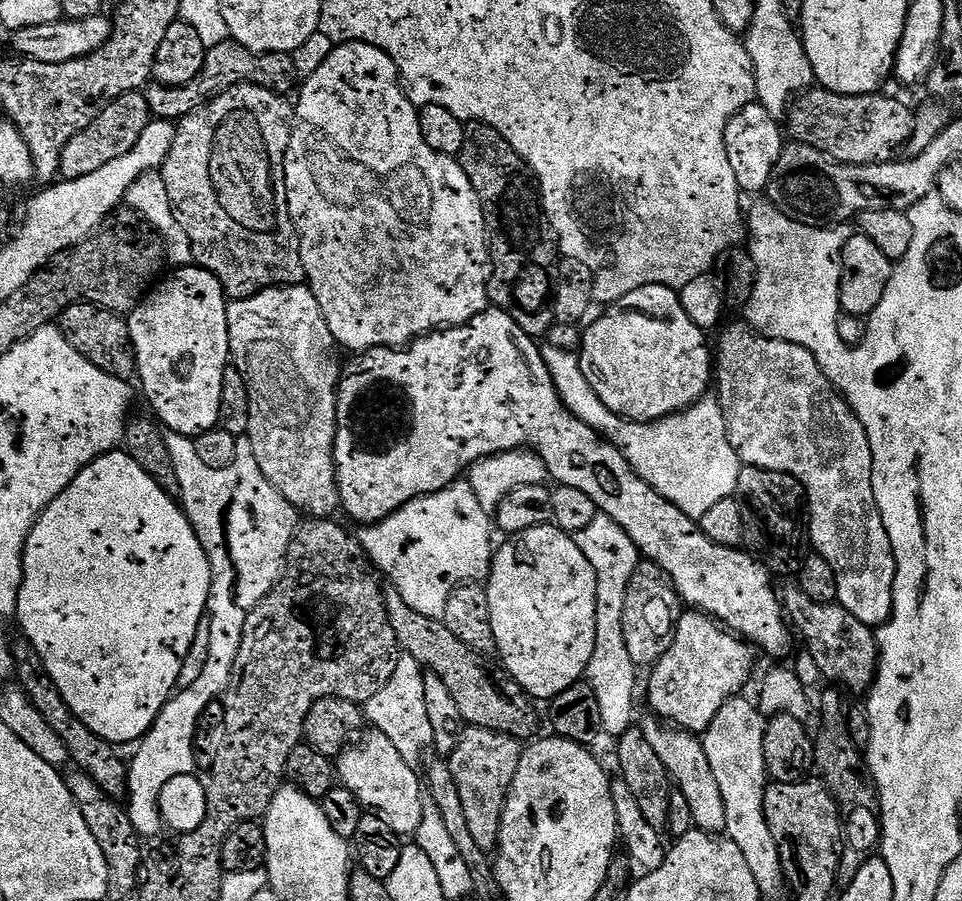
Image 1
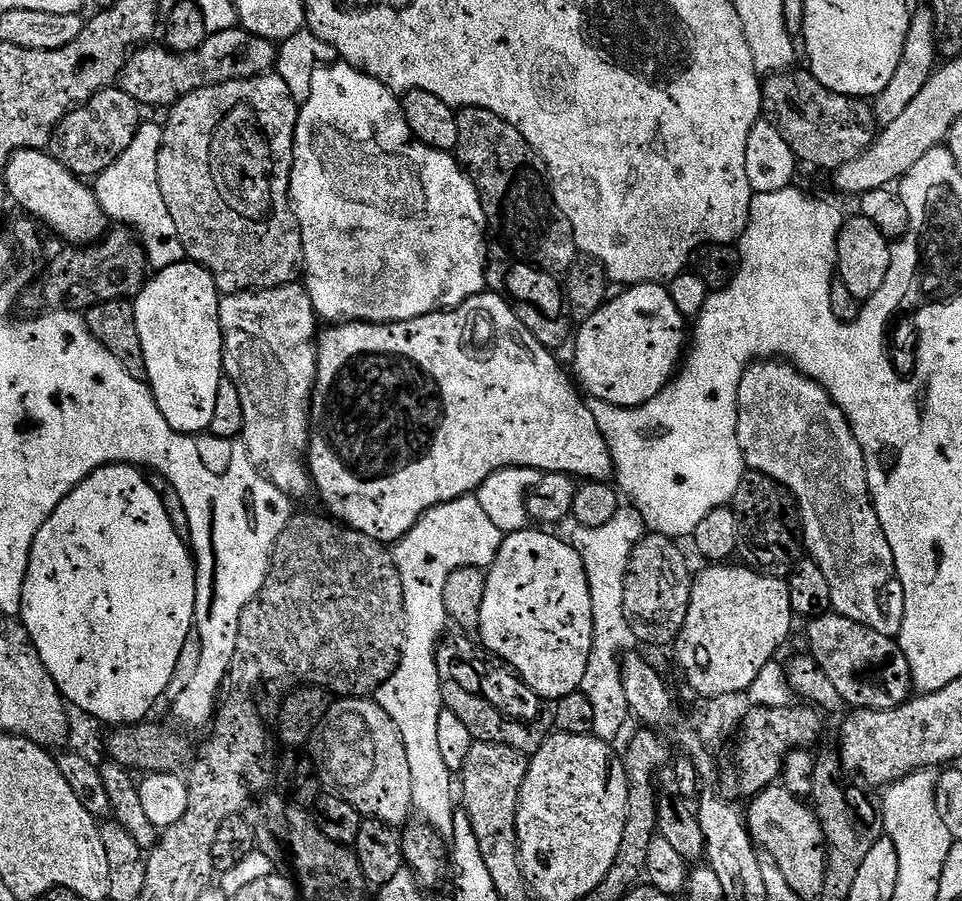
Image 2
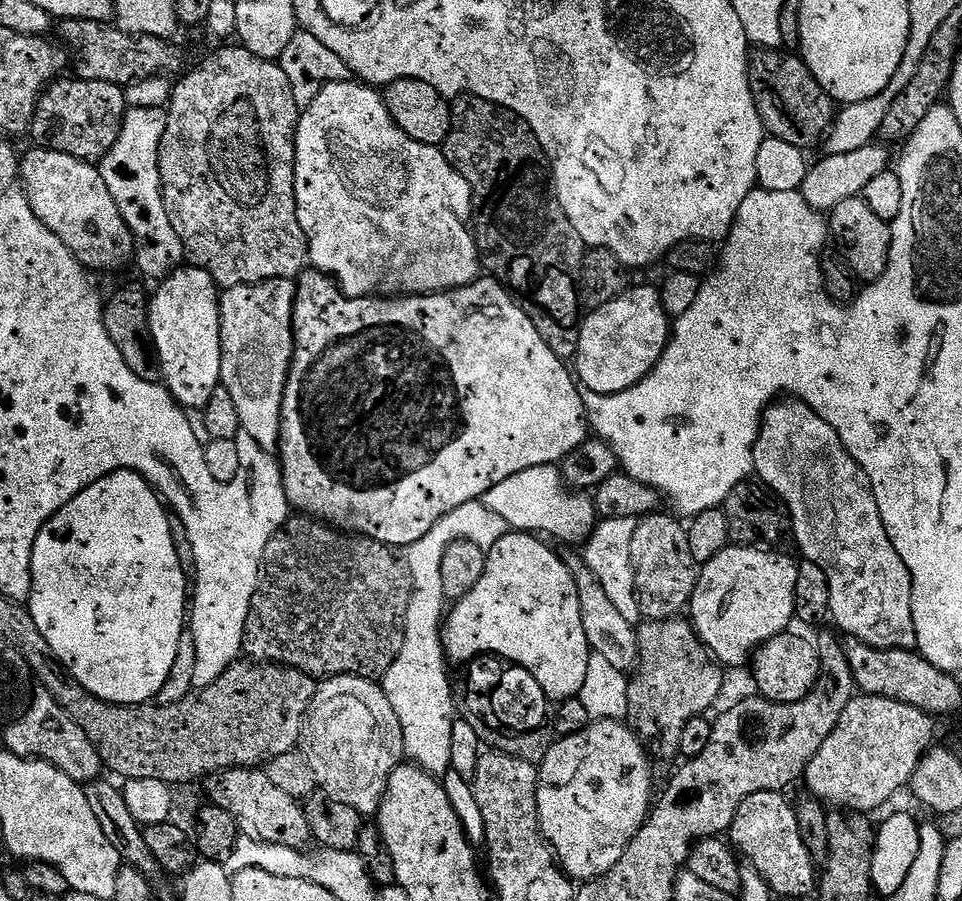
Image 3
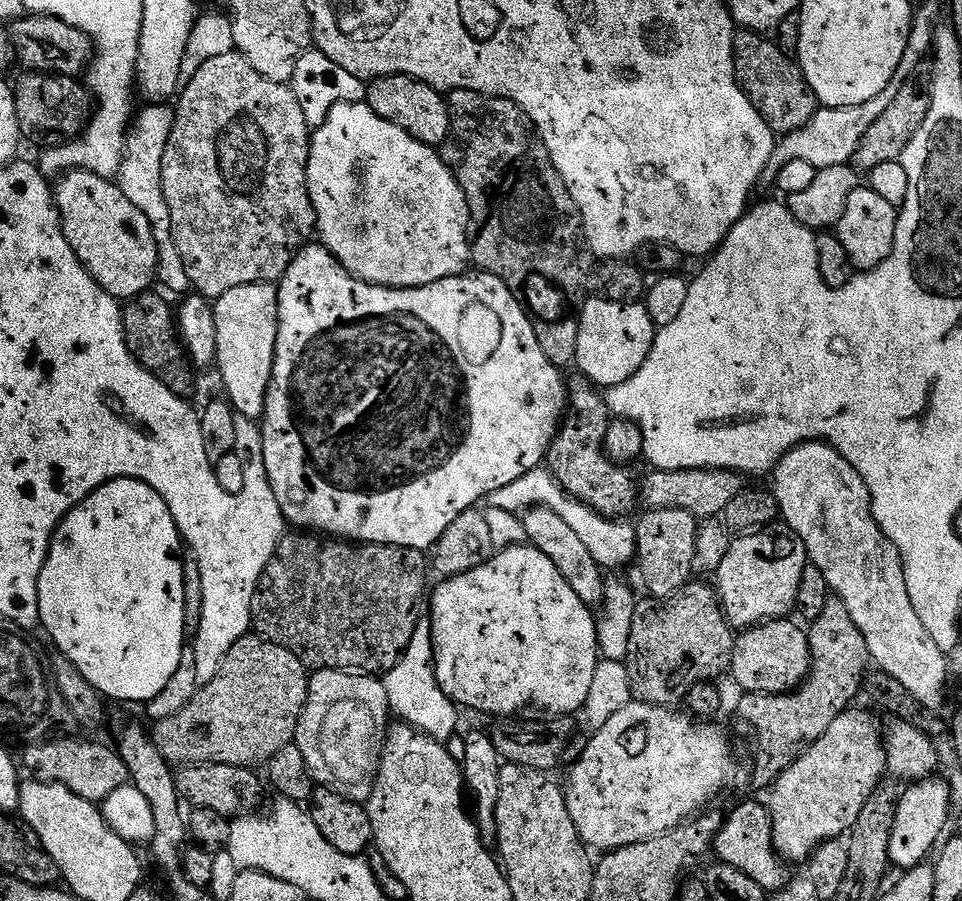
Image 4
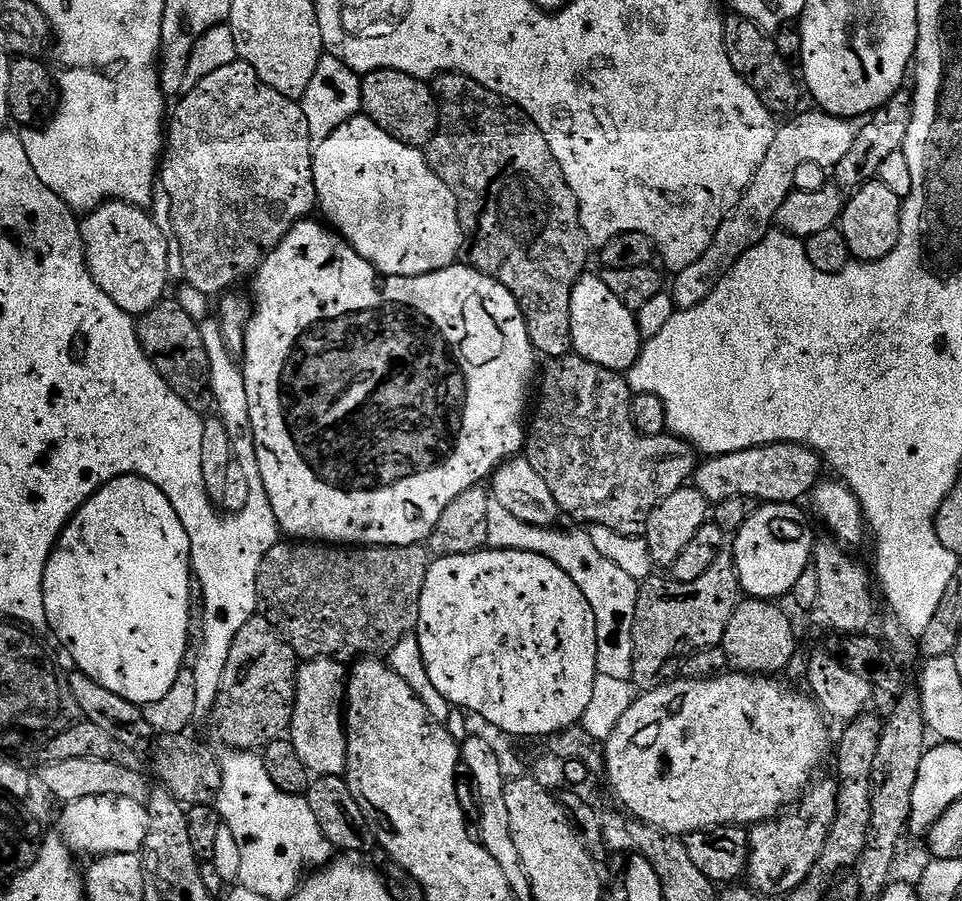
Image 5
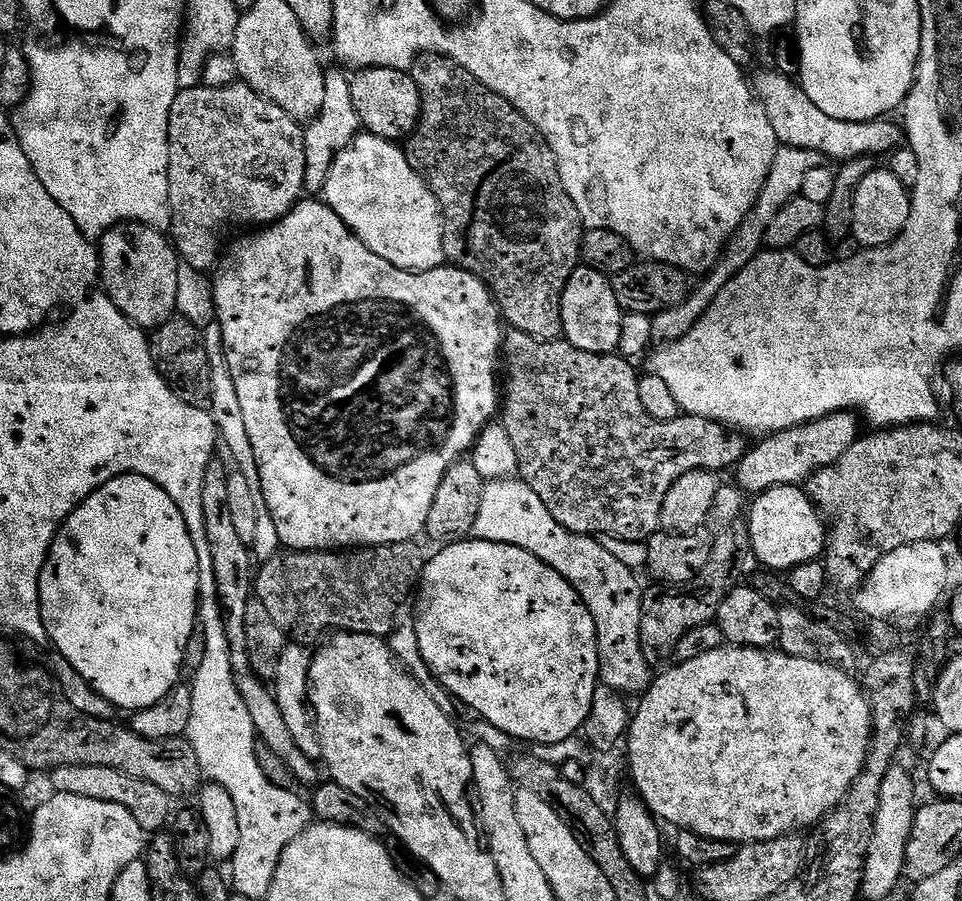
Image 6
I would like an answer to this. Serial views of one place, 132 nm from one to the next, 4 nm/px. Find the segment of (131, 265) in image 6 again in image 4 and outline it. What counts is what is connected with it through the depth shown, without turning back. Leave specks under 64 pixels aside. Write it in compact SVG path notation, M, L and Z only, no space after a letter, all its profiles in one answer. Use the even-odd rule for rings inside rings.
M73 170L65 172L54 184L56 208L60 212L60 225L66 234L66 242L74 250L74 254L80 260L80 265L88 270L102 286L102 290L121 302L134 299L149 291L157 279L156 263L160 260L160 248L150 222L126 194L122 194L119 183L113 182L109 177L99 176L93 172Z

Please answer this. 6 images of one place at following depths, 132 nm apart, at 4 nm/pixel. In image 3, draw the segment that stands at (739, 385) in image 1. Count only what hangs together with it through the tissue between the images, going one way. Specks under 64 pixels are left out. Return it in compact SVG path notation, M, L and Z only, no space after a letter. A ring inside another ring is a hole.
M788 398L783 402L773 403L772 407L765 412L764 420L760 424L760 437L752 451L752 467L755 475L757 477L760 475L758 477L759 483L767 488L769 492L775 492L782 503L787 506L788 513L792 516L794 544L800 547L801 557L804 560L814 562L814 566L818 566L826 574L826 582L830 582L831 623L833 625L836 623L845 632L845 637L860 640L863 644L871 646L871 648L915 649L916 631L914 630L914 614L912 613L910 570L906 566L906 562L902 562L902 558L898 558L898 550L894 550L894 542L890 542L890 538L886 534L882 514L878 514L878 502L872 493L872 483L866 478L866 474L860 469L858 462L854 462L854 458L846 450L846 446L842 446L842 438L838 438L834 426L830 426L830 422L822 419L817 414L816 409L811 408L808 404L803 404L801 400Z

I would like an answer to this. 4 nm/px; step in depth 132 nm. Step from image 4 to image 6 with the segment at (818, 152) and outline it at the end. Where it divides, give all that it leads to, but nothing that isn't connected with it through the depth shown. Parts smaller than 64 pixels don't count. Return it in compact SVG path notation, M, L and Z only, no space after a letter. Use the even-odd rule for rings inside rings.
M787 146L777 147L774 166L766 178L766 186L760 197L757 198L756 205L750 210L750 214L746 214L740 229L729 240L724 255L720 257L720 263L707 273L704 279L708 280L702 281L693 292L691 289L687 293L686 299L679 306L667 308L664 312L658 312L652 317L653 341L677 340L690 334L690 330L694 330L694 326L704 317L706 310L714 302L714 298L718 298L720 291L765 247L764 235L766 230L770 230L770 222L774 222L774 214L778 214L778 210L782 210L784 204L790 203L800 195L802 182L805 181L806 174L810 174L810 170L825 167L825 164L825 156L814 150L802 150Z

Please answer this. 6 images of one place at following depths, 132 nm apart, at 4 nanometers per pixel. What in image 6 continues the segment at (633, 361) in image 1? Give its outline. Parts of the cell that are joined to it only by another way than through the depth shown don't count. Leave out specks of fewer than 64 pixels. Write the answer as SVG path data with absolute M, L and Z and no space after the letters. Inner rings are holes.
M587 266L578 267L574 274L570 274L570 282L566 282L566 290L562 294L562 336L569 344L590 354L615 353L620 347L625 315L609 277Z

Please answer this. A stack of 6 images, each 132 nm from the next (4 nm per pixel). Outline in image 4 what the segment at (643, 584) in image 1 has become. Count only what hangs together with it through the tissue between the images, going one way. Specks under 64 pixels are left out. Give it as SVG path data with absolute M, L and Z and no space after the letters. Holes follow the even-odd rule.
M654 508L643 513L640 521L635 521L636 552L635 563L640 563L640 576L648 587L647 595L652 598L663 598L682 590L694 576L694 538L696 537L696 517L686 510L677 508Z

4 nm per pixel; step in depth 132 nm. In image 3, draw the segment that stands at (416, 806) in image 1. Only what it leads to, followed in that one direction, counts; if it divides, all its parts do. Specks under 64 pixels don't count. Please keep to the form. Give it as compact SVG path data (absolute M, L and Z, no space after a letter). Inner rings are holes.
M355 674L333 676L316 689L316 697L304 719L302 751L310 762L310 770L314 770L317 785L326 795L333 796L338 802L346 802L346 806L358 810L365 818L375 817L380 811L390 776L405 759L402 722L398 722L390 698L386 698L383 687L375 679Z

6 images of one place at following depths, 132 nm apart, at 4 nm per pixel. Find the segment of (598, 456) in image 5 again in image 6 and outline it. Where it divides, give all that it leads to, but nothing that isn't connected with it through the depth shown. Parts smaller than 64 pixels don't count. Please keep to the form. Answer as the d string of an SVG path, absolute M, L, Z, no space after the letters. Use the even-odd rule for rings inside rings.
M515 330L505 335L502 345L502 423L506 434L510 434L510 443L518 454L518 476L524 483L542 498L546 510L554 514L554 518L566 531L579 536L598 537L602 534L613 535L614 538L626 540L638 540L647 542L661 531L660 515L662 514L662 502L666 502L666 494L670 494L670 486L682 478L682 474L690 474L701 468L707 472L723 473L723 468L735 469L740 463L750 444L741 433L729 430L724 425L707 420L701 416L689 416L682 414L674 418L674 422L658 422L658 418L650 418L646 409L638 398L638 379L632 376L633 365L619 354L590 354L586 350L578 350L569 344L567 340L536 340L530 334L522 334Z

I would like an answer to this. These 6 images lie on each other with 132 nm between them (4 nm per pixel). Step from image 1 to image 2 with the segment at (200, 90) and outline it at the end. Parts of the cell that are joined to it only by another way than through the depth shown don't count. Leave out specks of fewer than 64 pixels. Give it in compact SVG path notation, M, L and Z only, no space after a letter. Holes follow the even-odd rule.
M239 26L211 33L196 52L169 52L167 47L157 44L149 43L131 53L118 81L118 87L145 109L168 110L173 104L186 98L186 94L194 94L194 90L199 88L231 80L267 76L275 69L278 51L273 41L250 34Z

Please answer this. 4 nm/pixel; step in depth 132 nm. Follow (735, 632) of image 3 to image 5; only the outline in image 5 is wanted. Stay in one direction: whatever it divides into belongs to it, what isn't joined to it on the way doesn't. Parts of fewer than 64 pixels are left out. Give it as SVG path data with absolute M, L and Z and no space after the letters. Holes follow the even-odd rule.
M761 503L740 531L735 533L734 540L740 591L745 597L771 602L778 598L775 596L787 597L802 570L810 566L814 547L812 528L803 510L796 504Z

